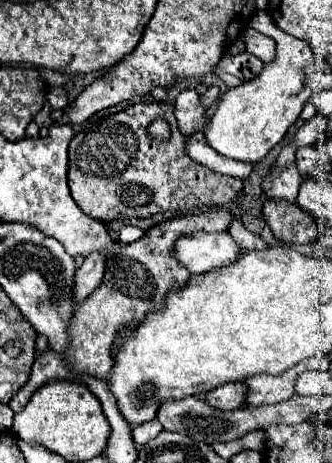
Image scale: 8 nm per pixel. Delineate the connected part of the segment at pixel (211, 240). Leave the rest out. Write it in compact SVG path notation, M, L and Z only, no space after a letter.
M196 231L182 235L174 243L174 257L194 275L230 265L230 261L236 261L240 253L242 249L234 243L228 231L224 233Z

